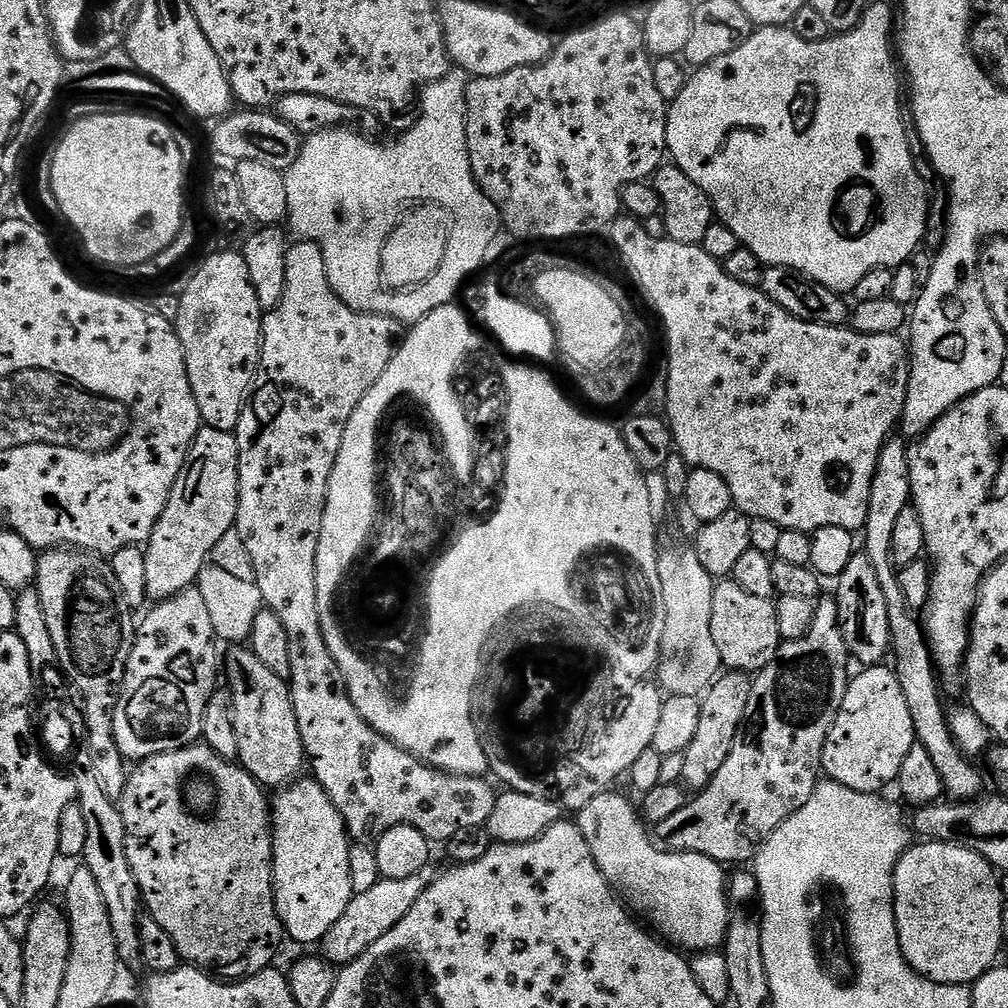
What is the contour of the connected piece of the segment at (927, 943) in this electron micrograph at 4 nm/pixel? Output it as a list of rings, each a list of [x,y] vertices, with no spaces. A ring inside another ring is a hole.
[[[940,840],[913,843],[902,854],[894,874],[894,914],[898,926],[898,942],[906,963],[925,980],[936,984],[971,986],[982,974],[997,967],[1000,947],[1006,940],[1002,930],[1001,877],[982,854],[963,844],[943,844]]]

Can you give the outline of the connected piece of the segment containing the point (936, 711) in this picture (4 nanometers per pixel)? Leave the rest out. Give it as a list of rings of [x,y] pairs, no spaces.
[[[889,438],[885,440],[878,454],[878,464],[874,470],[874,480],[870,482],[870,502],[866,522],[862,529],[862,552],[870,558],[870,566],[874,566],[874,574],[878,574],[878,582],[882,584],[882,594],[886,594],[886,606],[890,618],[891,659],[896,659],[894,671],[902,686],[902,694],[906,697],[906,707],[910,709],[910,718],[914,721],[916,742],[930,754],[934,767],[944,783],[944,796],[952,802],[975,800],[985,791],[984,780],[978,769],[974,768],[969,757],[964,756],[950,734],[946,708],[940,705],[940,690],[936,686],[937,675],[934,673],[932,659],[924,629],[917,613],[908,607],[908,599],[898,586],[897,569],[893,567],[890,552],[890,541],[893,529],[902,510],[910,507],[912,487],[910,486],[910,470],[908,469],[909,445],[903,439]]]

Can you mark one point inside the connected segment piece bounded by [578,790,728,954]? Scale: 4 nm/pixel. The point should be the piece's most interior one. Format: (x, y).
(684, 895)

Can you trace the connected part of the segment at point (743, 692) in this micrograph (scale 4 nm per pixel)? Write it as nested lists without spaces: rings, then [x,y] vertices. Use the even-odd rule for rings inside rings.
[[[725,671],[723,675],[712,681],[703,693],[698,714],[698,730],[690,746],[683,752],[686,763],[682,766],[682,784],[689,793],[695,794],[704,789],[722,770],[722,762],[726,762],[730,754],[730,746],[734,746],[734,738],[738,734],[738,726],[746,714],[746,702],[750,702],[752,680],[743,672]]]

